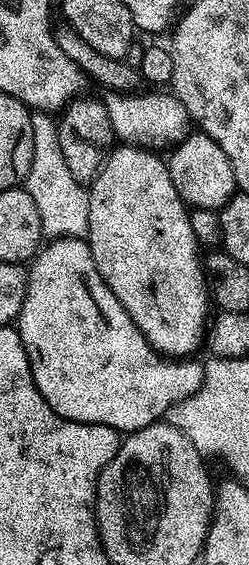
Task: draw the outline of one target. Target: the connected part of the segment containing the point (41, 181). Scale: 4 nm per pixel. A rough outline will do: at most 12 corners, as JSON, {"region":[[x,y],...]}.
{"region":[[31,113],[23,189],[42,235],[85,238],[89,191],[63,160],[54,115]]}

